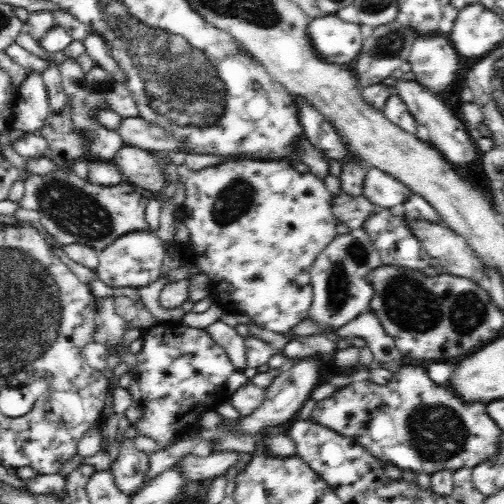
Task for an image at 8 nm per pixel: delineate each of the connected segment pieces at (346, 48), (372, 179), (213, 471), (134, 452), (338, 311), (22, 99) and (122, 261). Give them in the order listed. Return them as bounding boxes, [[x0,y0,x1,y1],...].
[[307,14,365,64],[363,167,411,209],[177,451,238,480],[111,439,149,496],[308,227,382,330],[12,72,50,133],[97,231,165,287]]

